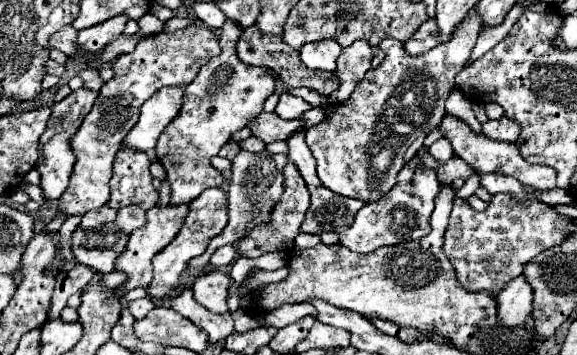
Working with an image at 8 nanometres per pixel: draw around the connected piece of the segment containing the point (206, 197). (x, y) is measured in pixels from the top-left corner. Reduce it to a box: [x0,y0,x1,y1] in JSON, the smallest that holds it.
[149,189,229,301]

